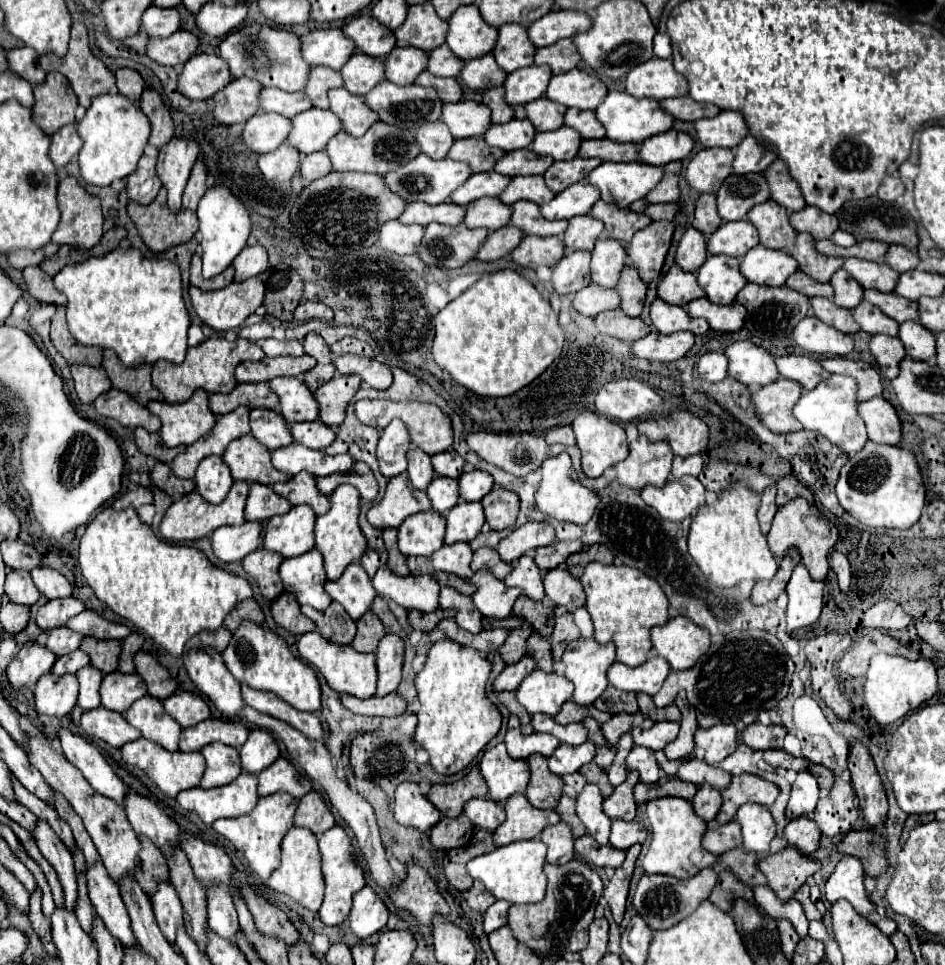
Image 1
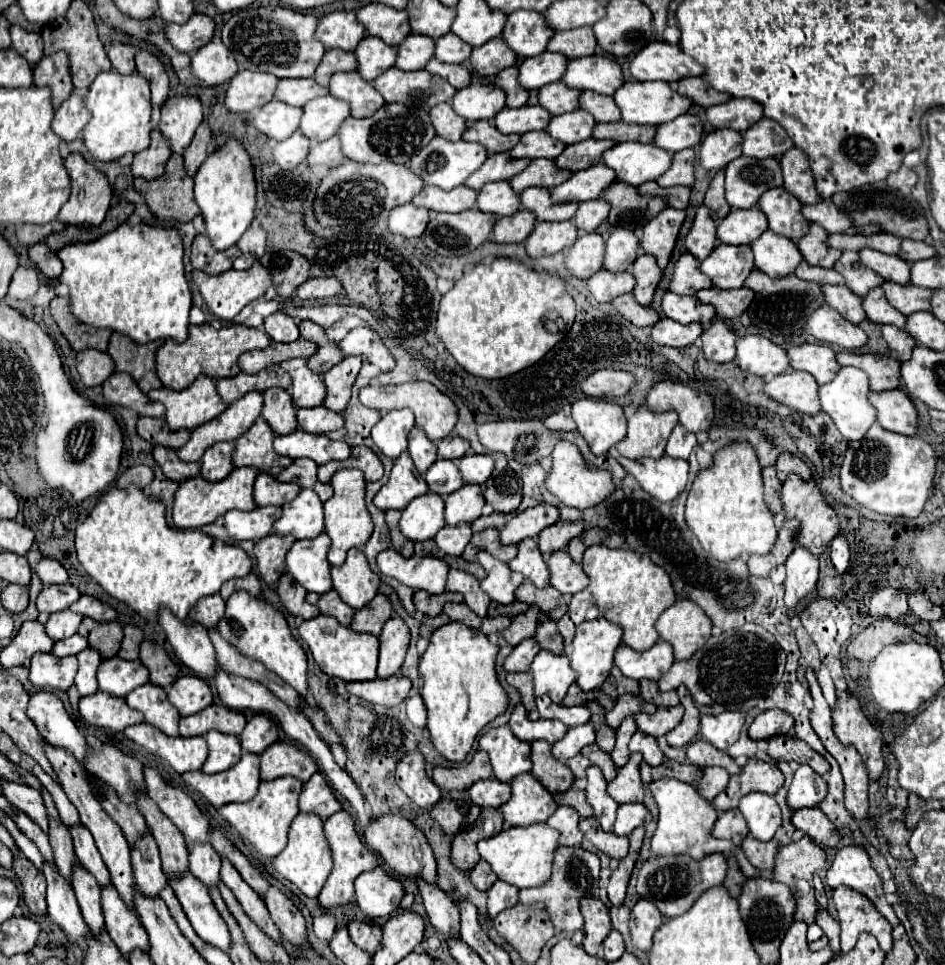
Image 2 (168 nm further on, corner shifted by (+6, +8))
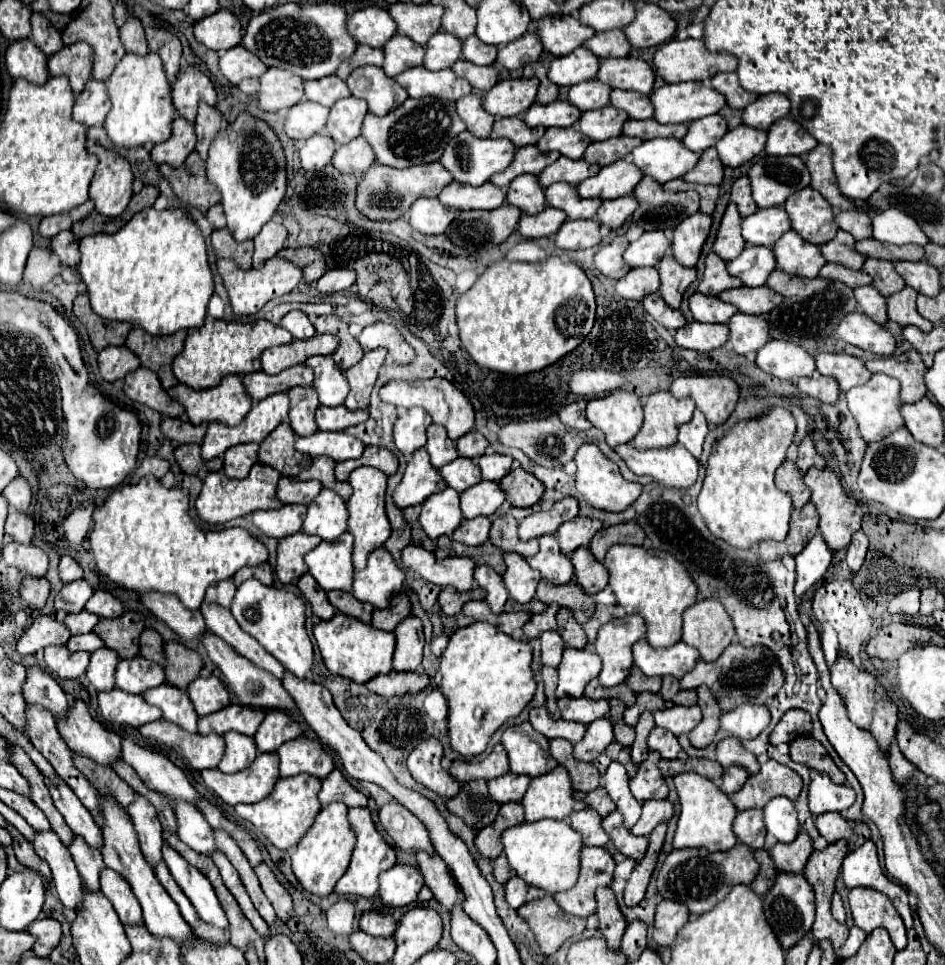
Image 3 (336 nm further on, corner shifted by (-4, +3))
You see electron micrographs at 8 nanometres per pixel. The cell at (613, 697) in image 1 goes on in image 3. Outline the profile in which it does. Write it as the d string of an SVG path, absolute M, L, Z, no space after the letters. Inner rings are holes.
M632 666L630 674L628 674L628 678L626 678L626 684L628 684L636 694L640 694L640 692L654 692L654 694L656 694L656 692L660 690L662 680L660 680L660 678L648 678L648 676L640 674L640 670L638 670L636 666Z

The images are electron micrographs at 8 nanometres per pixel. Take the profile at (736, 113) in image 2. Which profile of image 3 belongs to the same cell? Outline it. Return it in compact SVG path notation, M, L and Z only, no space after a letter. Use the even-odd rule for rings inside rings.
M768 94L760 96L756 102L746 106L742 110L742 124L756 128L756 130L768 130L776 120L788 116L788 98L780 94Z

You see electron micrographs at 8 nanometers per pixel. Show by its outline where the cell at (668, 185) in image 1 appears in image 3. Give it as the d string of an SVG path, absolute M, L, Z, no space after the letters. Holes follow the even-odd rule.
M708 148L700 154L698 164L688 174L684 174L684 180L692 184L720 184L724 176L722 170L724 166L716 154L716 148Z

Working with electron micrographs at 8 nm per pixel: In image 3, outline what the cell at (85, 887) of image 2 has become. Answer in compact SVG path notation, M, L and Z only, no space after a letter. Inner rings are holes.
M74 838L72 846L68 850L80 870L84 888L88 892L100 892L100 872L106 868L102 854L96 854L92 848L84 846L84 842L80 842L80 838Z

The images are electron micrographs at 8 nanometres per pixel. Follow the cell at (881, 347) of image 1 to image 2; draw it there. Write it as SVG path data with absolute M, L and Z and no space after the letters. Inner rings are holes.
M884 325L882 327L882 335L884 335L884 339L890 345L890 349L896 353L896 357L900 361L908 361L910 359L910 353L916 347L916 341L914 341L914 337L910 337L910 333L906 333L904 329L898 329L894 325Z

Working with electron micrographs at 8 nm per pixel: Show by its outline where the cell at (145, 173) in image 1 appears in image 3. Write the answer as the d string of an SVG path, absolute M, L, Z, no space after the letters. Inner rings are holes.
M176 118L172 124L172 136L168 142L162 142L160 146L154 146L150 156L156 166L168 164L168 166L180 166L188 158L188 154L194 150L194 124L184 122L184 118ZM192 138L192 148L190 148Z

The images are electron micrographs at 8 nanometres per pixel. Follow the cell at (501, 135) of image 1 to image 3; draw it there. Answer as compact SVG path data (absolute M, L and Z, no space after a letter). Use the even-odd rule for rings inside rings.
M558 100L548 106L532 104L522 118L524 118L526 126L530 126L530 128L538 128L538 126L566 128L566 126L572 126L580 118L580 112L572 104L568 104L566 100L564 102Z

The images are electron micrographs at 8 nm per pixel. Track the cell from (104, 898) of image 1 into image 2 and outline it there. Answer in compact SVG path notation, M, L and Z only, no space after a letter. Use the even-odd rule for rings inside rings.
M78 823L78 825L72 825L68 827L70 829L70 835L72 835L72 841L74 841L74 853L78 857L78 861L98 879L98 885L108 885L110 883L110 873L94 845L94 839L90 837L90 831Z

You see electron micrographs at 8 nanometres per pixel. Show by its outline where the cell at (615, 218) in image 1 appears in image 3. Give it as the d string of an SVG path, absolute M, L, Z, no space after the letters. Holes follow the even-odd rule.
M648 176L638 182L632 196L638 200L638 208L632 214L632 222L636 222L644 230L674 228L680 222L680 208L682 218L698 212L698 194L694 190L666 192Z

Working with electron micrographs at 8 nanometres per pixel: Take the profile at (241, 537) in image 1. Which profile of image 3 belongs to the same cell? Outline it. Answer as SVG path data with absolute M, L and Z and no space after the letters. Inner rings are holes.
M288 504L280 510L258 510L252 514L254 526L268 538L286 538L300 530L306 506Z

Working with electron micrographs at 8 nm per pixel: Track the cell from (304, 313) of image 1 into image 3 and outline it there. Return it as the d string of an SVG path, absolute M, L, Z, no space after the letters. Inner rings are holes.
M330 270L316 282L316 290L320 294L344 292L354 284L354 280L356 280L356 274L352 270Z

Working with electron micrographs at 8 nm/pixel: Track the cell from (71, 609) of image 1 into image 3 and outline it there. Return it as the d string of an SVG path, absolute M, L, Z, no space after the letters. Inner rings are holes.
M76 580L72 584L64 584L64 588L56 594L54 598L54 608L56 612L80 612L84 610L84 604L88 602L88 598L94 594L94 590L86 584L86 580Z

